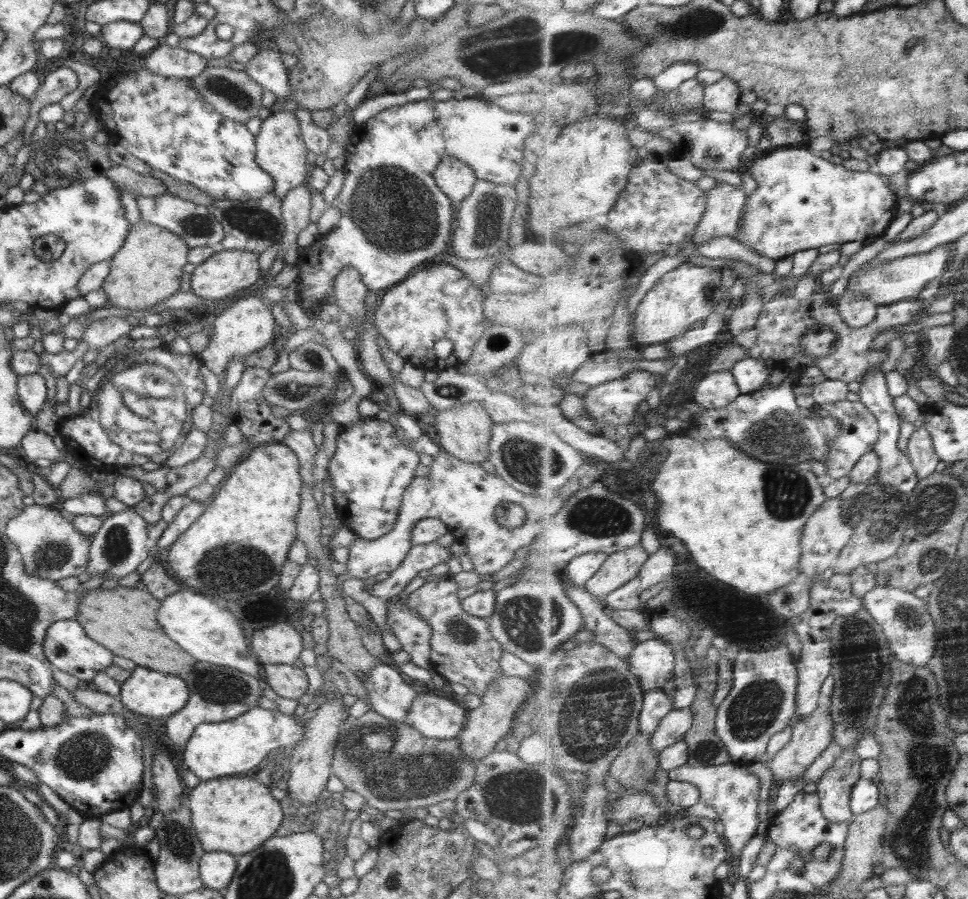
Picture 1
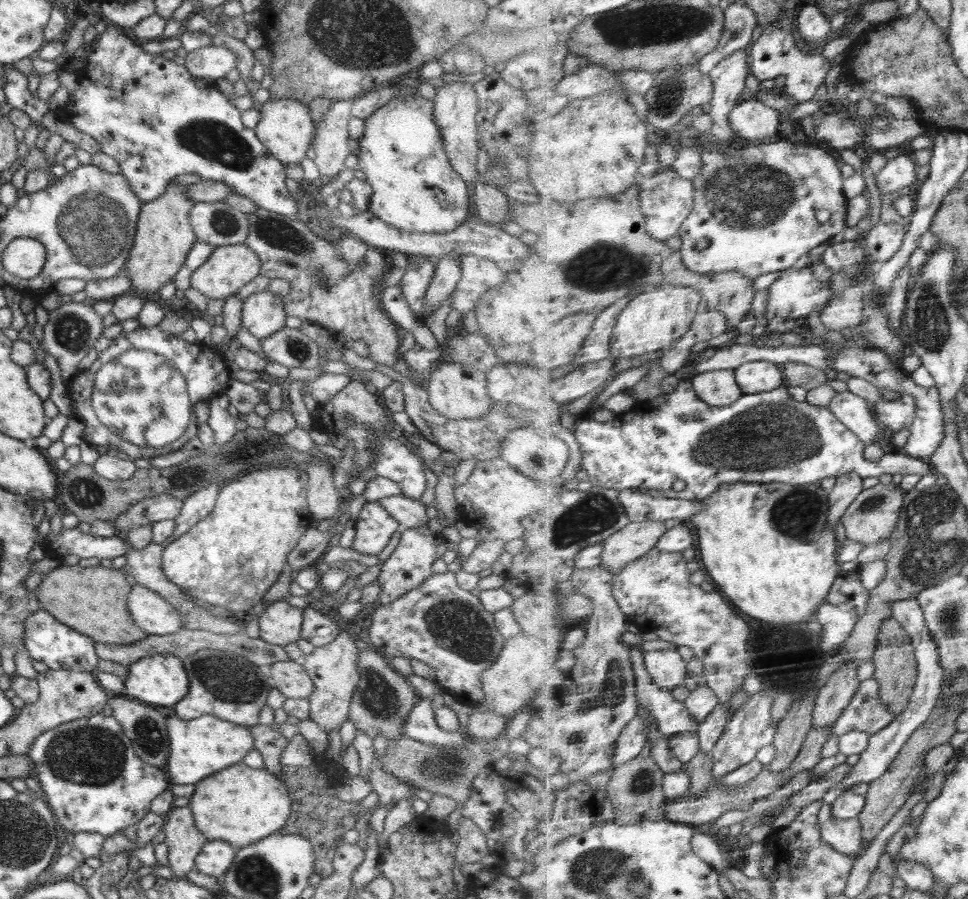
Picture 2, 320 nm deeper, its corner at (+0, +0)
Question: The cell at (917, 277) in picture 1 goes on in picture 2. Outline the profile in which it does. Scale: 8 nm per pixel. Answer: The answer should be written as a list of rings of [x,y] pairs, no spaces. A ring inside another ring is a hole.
[[[812,265],[799,270],[788,269],[783,273],[784,276],[780,276],[780,280],[769,289],[770,300],[766,313],[768,319],[774,318],[774,316],[782,316],[789,319],[807,317],[816,311],[822,312],[830,305],[834,297],[839,296],[832,294],[830,282],[813,280]]]

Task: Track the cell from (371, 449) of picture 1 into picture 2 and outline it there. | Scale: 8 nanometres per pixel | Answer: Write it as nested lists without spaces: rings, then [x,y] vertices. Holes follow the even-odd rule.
[[[379,502],[366,503],[360,512],[359,518],[355,521],[355,538],[352,549],[364,555],[379,555],[392,538],[394,532],[402,529],[392,516],[380,506]]]

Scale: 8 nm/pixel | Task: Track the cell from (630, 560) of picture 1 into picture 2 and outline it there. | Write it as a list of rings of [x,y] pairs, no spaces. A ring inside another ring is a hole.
[[[633,522],[605,542],[603,566],[618,574],[632,562],[652,553],[668,532],[664,522]]]

